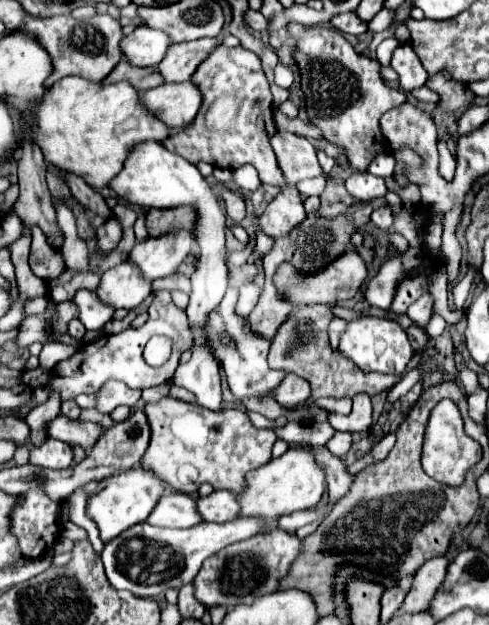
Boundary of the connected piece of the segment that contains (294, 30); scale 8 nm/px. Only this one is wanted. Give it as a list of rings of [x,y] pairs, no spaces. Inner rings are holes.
[[[289,23],[287,31],[297,39],[293,59],[299,67],[309,121],[321,129],[329,143],[345,149],[351,169],[365,171],[377,153],[389,151],[389,143],[385,143],[379,129],[379,119],[389,107],[401,105],[407,99],[405,93],[389,89],[381,79],[381,65],[355,53],[353,45],[337,29]]]

